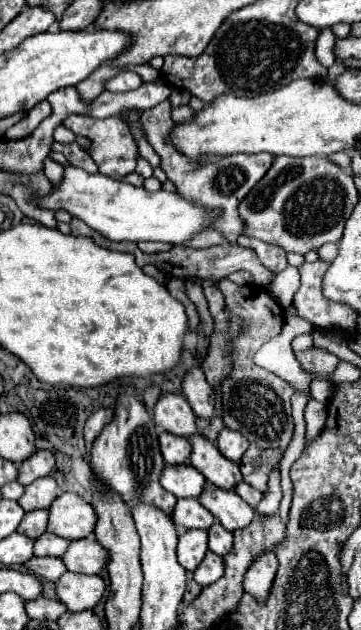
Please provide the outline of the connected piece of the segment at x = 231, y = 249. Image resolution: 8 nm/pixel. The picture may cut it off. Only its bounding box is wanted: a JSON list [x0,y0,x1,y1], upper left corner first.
[71,220,275,286]

